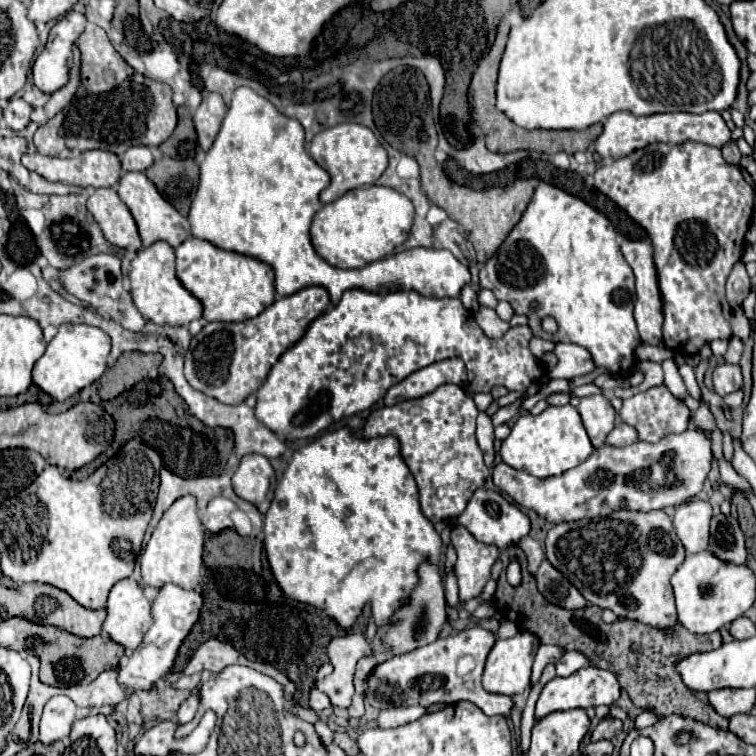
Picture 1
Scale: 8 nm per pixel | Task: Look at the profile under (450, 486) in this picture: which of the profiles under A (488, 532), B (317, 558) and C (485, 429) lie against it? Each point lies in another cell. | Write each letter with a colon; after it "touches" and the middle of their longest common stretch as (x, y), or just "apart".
A: touches (468, 502)
B: touches (408, 468)
C: touches (478, 443)

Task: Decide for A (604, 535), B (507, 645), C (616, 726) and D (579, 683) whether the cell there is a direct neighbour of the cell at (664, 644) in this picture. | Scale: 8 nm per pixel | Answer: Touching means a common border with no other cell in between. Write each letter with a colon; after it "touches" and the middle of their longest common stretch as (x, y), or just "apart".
A: touches (650, 625)
B: touches (533, 634)
C: apart
D: touches (609, 670)

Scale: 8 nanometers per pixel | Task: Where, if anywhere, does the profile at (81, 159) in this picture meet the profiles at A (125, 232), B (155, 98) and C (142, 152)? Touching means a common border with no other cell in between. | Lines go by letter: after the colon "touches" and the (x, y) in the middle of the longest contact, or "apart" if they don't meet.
A: touches (103, 187)
B: touches (99, 148)
C: touches (120, 165)

